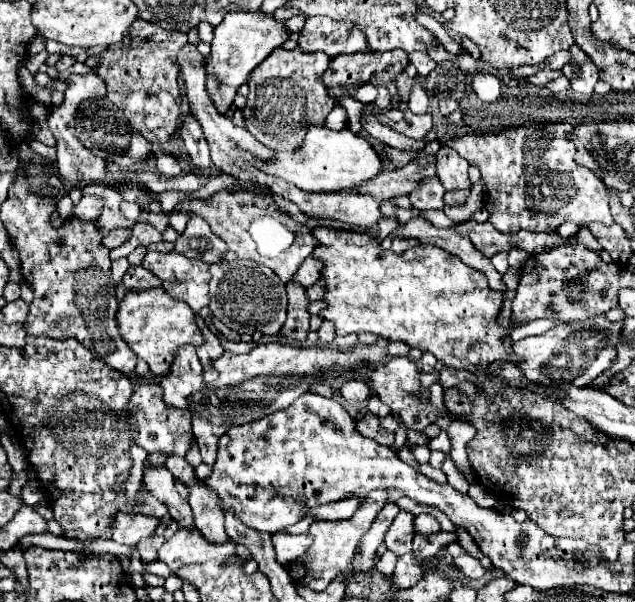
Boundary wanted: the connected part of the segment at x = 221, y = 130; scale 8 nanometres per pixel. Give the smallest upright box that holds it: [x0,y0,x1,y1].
[175,44,297,198]

